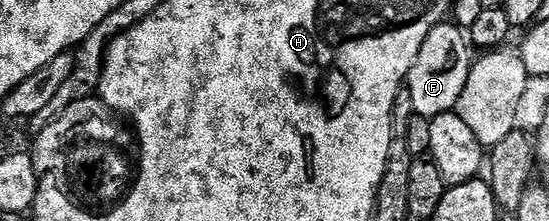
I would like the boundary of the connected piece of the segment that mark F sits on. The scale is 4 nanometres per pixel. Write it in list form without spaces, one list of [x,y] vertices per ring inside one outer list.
[[[446,20],[431,28],[427,40],[423,40],[423,48],[419,48],[419,56],[415,56],[415,64],[407,79],[414,115],[418,119],[432,120],[435,116],[454,113],[463,96],[463,88],[467,88],[467,76],[474,61],[469,35],[456,22]]]

